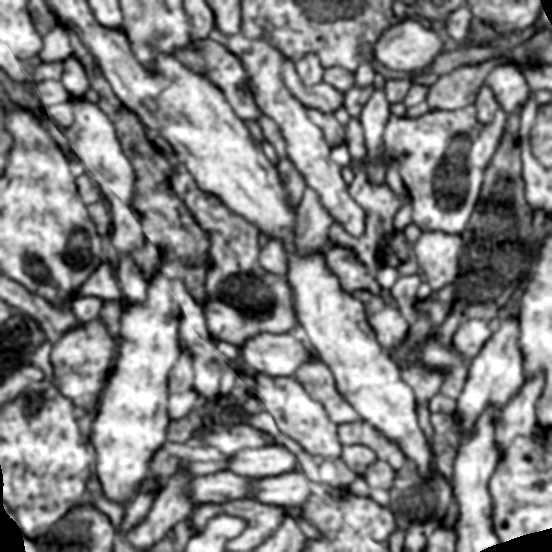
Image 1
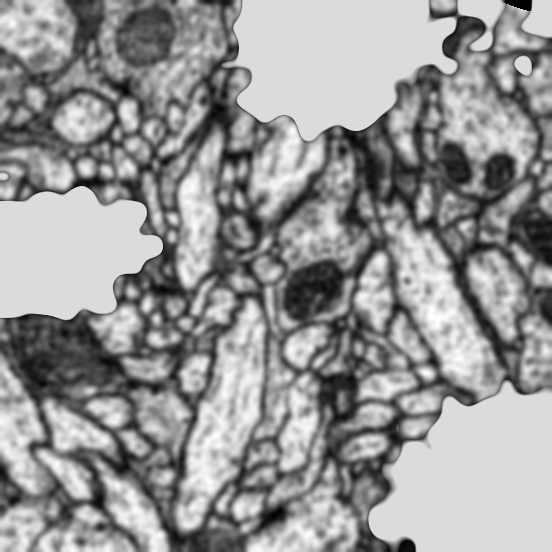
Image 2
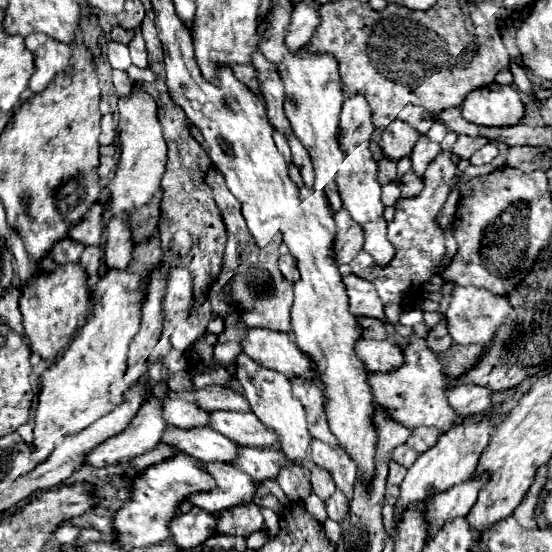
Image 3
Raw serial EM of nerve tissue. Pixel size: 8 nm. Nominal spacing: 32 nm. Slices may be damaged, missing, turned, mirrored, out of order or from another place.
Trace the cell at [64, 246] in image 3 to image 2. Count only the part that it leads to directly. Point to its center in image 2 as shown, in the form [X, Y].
[468, 228]

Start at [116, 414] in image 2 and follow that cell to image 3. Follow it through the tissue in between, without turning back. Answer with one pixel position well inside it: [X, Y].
[469, 401]

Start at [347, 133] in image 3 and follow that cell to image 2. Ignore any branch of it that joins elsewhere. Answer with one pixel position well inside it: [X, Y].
[174, 118]

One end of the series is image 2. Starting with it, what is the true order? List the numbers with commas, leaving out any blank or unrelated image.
2, 1, 3

